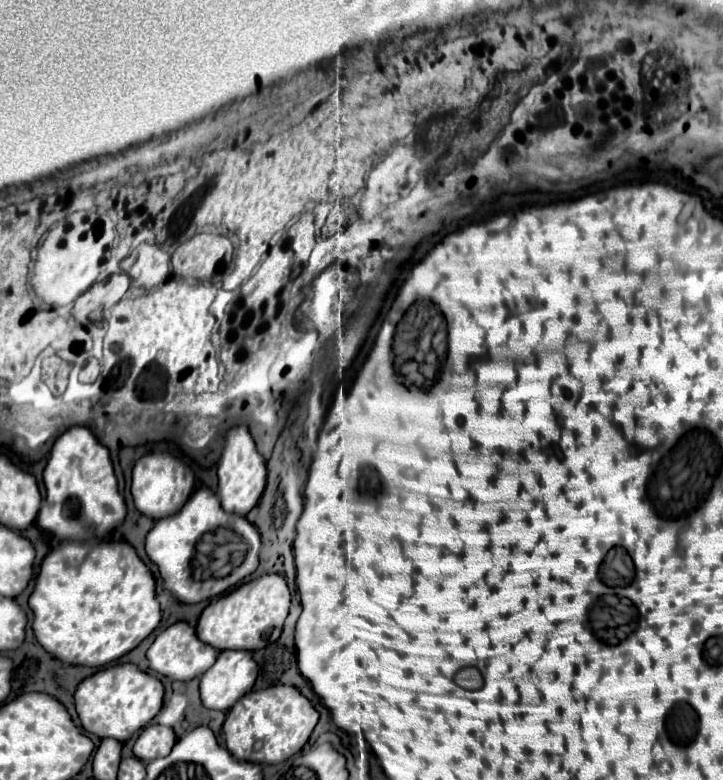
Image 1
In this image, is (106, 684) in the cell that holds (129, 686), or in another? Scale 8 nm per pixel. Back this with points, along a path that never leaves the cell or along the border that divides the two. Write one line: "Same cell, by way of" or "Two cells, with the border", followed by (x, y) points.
Same cell, by way of (124, 683), (114, 670)

